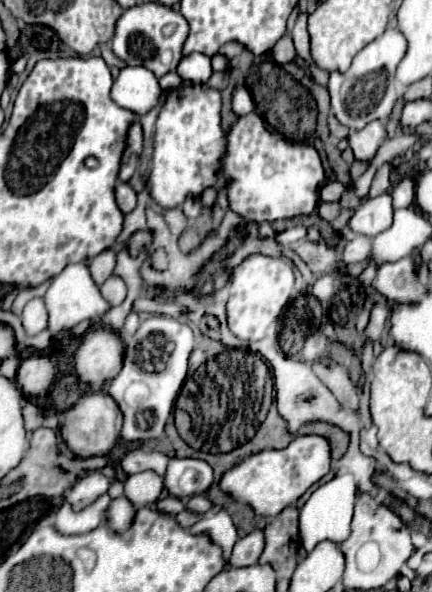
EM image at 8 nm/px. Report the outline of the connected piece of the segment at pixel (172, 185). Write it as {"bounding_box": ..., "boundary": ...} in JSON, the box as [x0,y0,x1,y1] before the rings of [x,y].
{"bounding_box":[148,85,226,209],"boundary":[[[180,85],[172,91],[168,91],[156,119],[154,137],[152,137],[152,159],[150,159],[150,171],[148,171],[148,187],[152,199],[170,209],[184,203],[186,197],[198,197],[206,187],[216,183],[216,167],[224,155],[226,139],[224,129],[220,125],[220,109],[222,109],[222,97],[220,91],[210,89],[208,85]]]}

